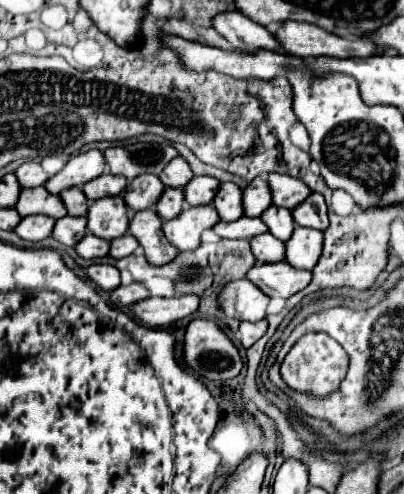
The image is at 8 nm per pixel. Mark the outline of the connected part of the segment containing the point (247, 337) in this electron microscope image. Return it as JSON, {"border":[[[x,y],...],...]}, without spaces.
{"border":[[[261,319],[259,323],[247,323],[247,321],[243,321],[241,323],[241,327],[239,327],[239,331],[241,331],[241,343],[243,343],[243,347],[251,347],[255,341],[259,341],[263,335],[265,335],[265,331],[267,331],[267,319]]]}

